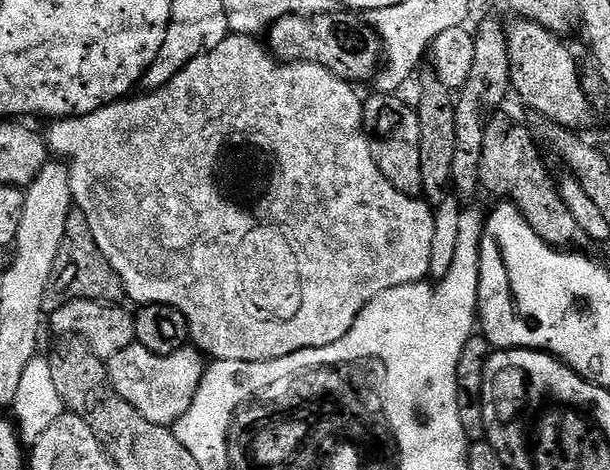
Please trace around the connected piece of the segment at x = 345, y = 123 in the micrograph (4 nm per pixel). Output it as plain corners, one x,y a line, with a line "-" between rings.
230,34
214,50
203,52
198,58
194,58
186,65
177,76
170,78
166,86
155,90
145,91
145,96
133,95
131,98
121,98
115,104
107,104
104,108
94,110
85,116
73,116
71,118
56,118
46,131
48,151
53,157
66,162
68,177
70,178
70,190
75,207
86,214
86,222
90,222
90,234
94,234
94,242
98,242
98,250
110,262
110,266
118,274
118,278
124,283
124,290
127,299
137,300
137,305
145,304
165,304
174,306
188,320
188,331
193,345
205,357
212,360
233,360
234,362
258,362
259,360
273,360
282,358
286,354
294,354
298,350
310,350
311,348
321,348
330,346
330,342
338,342
354,326
358,314
378,294
386,294
394,286
406,286
407,284
419,284
430,273
430,248
434,246
434,226
436,225
436,213
432,205
423,198
413,198
402,194
378,170
378,162
374,162
372,153
372,140
364,126
364,105
362,96
355,92
353,85
349,81
338,78
330,70
326,70
317,64
305,64
303,62
281,62
272,55
271,51
263,43
258,42
255,35
233,35

